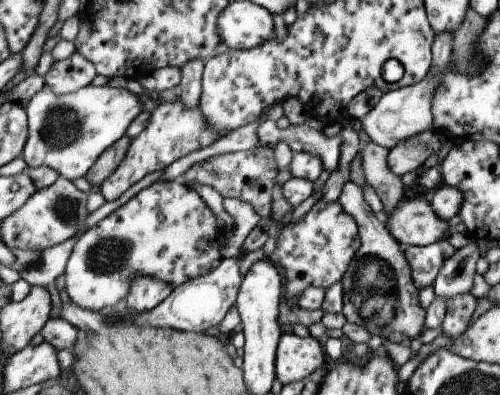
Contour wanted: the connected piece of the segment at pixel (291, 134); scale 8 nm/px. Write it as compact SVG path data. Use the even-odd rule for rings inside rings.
M308 117L297 126L277 129L274 122L266 120L256 130L257 141L262 146L281 147L284 153L306 152L317 155L323 169L332 173L335 170L342 138L339 135L325 137L321 125Z

